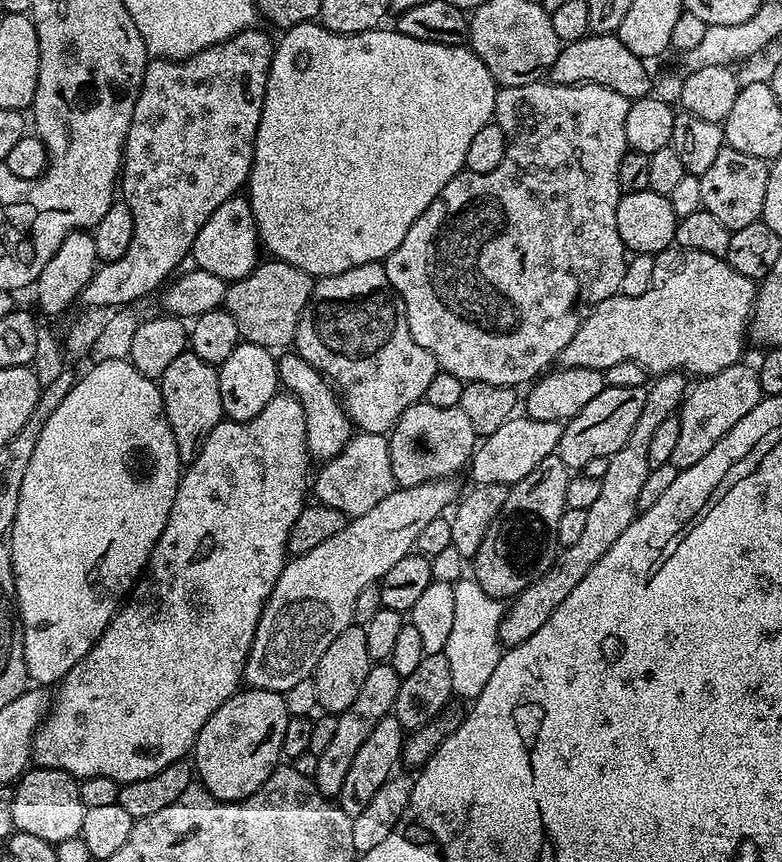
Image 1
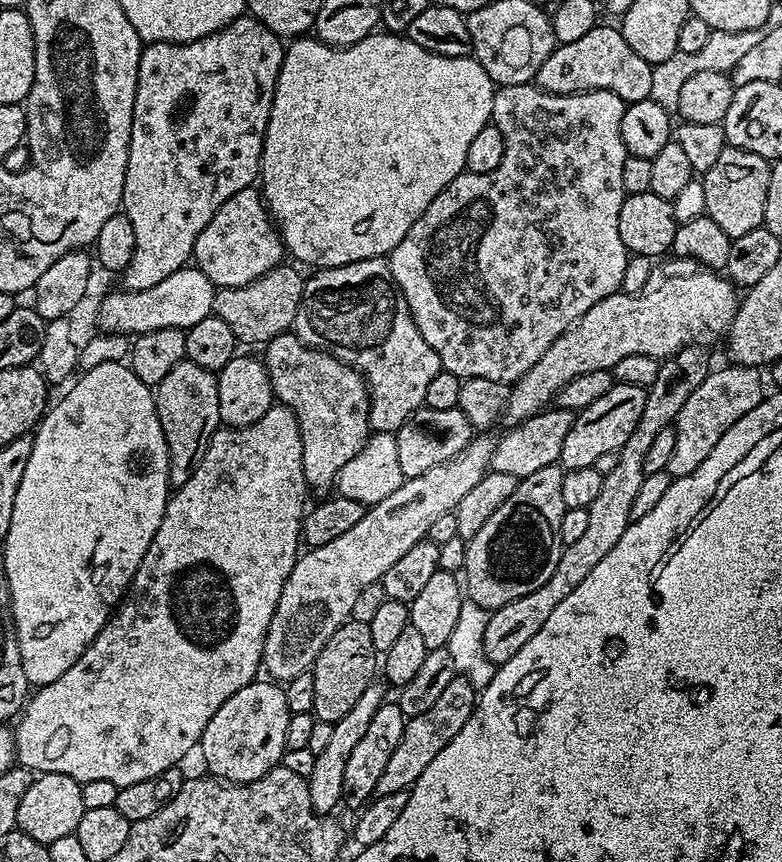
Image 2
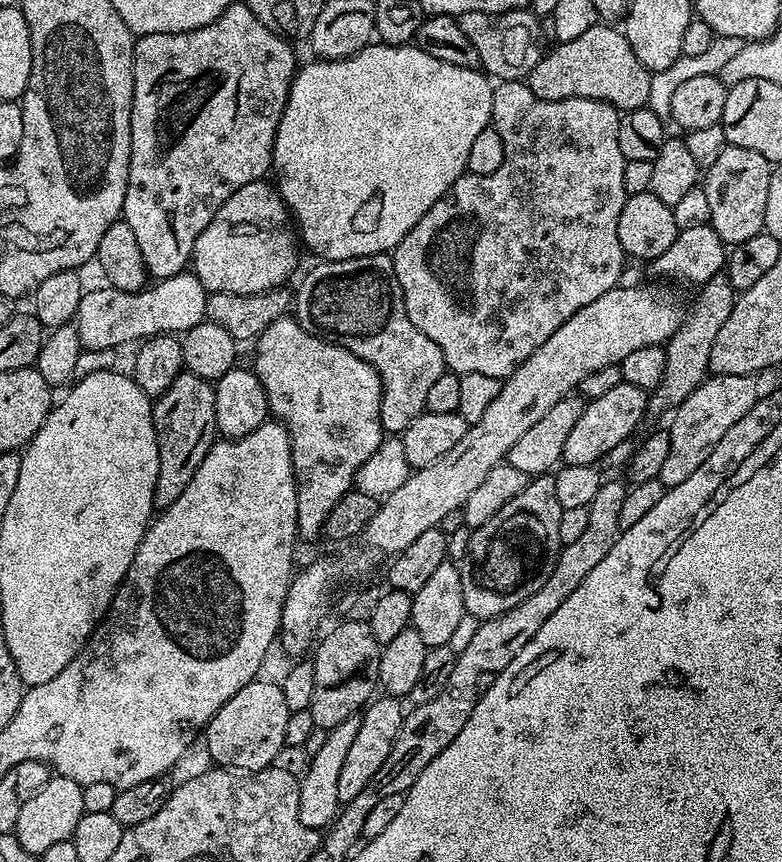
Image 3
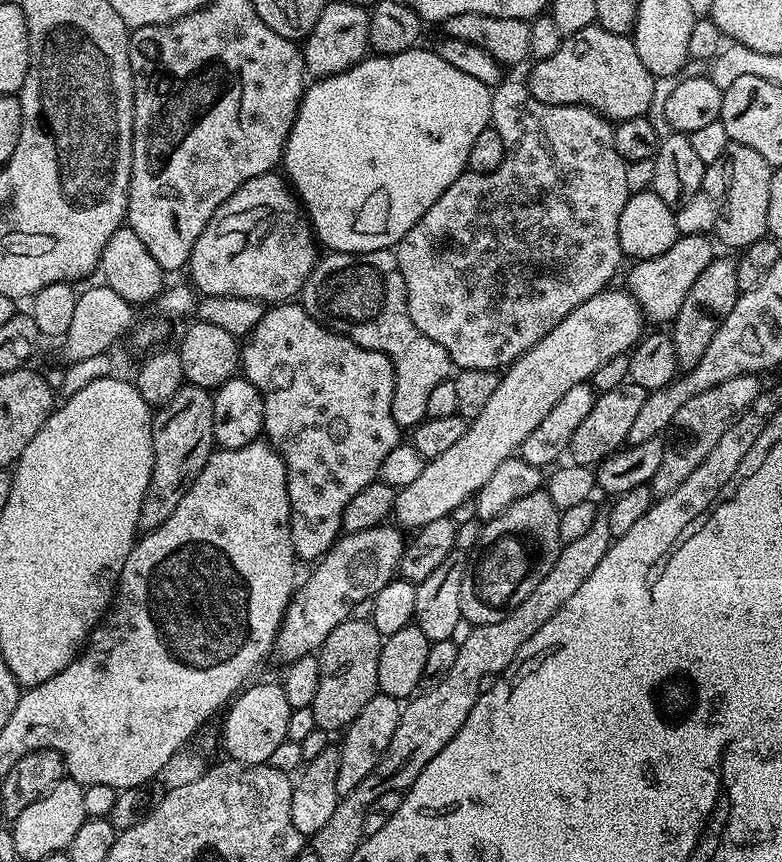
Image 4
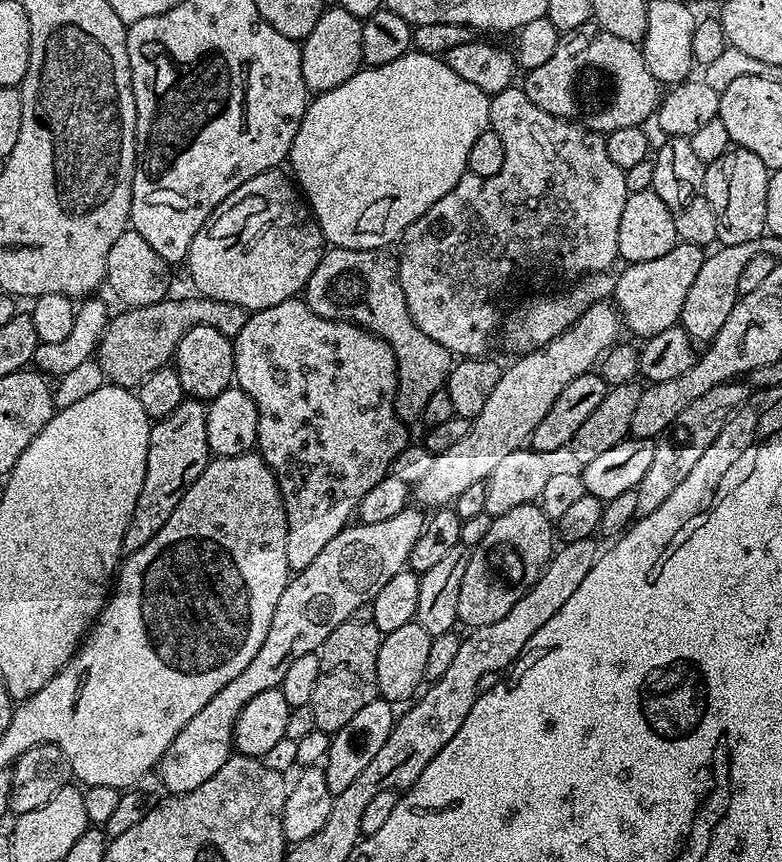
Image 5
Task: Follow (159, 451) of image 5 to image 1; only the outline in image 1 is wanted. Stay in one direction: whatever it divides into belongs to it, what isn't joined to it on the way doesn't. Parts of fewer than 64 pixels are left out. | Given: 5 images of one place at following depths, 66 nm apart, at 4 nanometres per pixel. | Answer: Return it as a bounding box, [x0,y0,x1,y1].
[159,350,225,462]

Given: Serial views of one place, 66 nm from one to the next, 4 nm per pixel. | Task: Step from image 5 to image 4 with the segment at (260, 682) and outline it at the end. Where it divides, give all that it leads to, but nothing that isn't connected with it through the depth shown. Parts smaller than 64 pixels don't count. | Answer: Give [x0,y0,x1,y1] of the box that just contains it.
[275,526,406,662]

